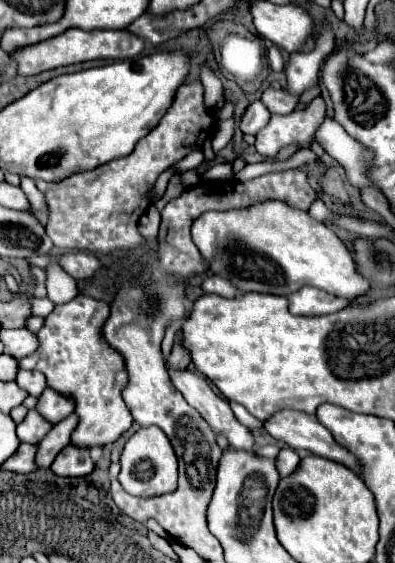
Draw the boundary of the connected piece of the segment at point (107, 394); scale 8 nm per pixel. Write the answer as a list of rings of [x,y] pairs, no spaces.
[[[77,295],[65,305],[57,305],[37,333],[39,347],[35,353],[19,359],[19,369],[41,371],[47,387],[75,403],[79,423],[71,435],[71,445],[79,449],[105,447],[115,443],[131,425],[133,417],[121,397],[125,385],[123,359],[101,339],[101,323],[109,317],[109,305],[87,295]]]

